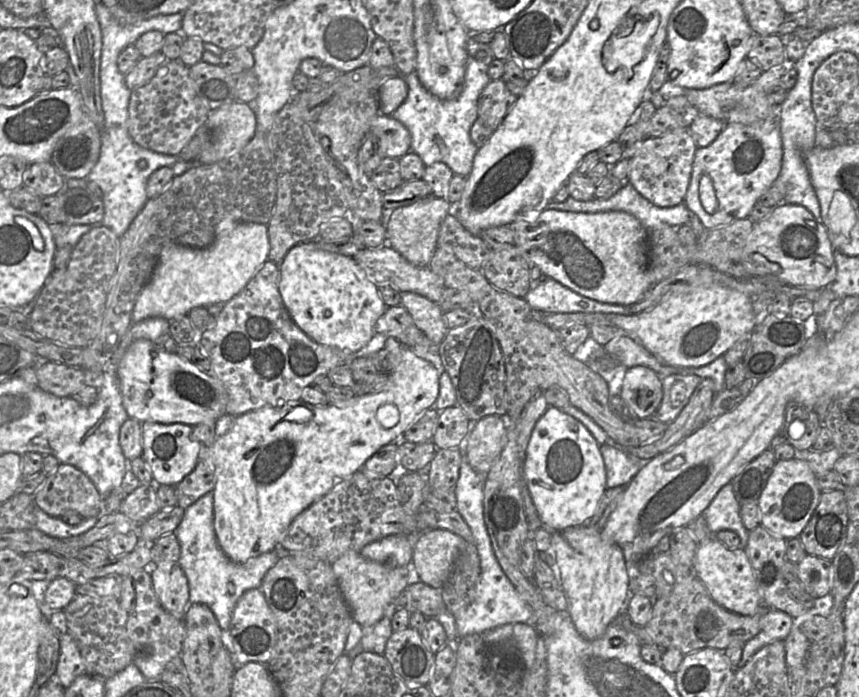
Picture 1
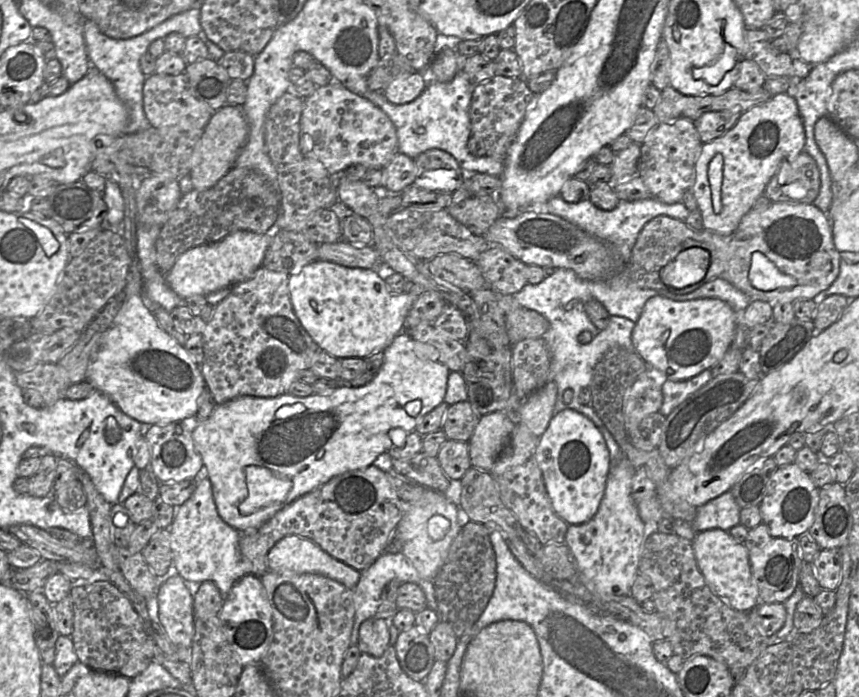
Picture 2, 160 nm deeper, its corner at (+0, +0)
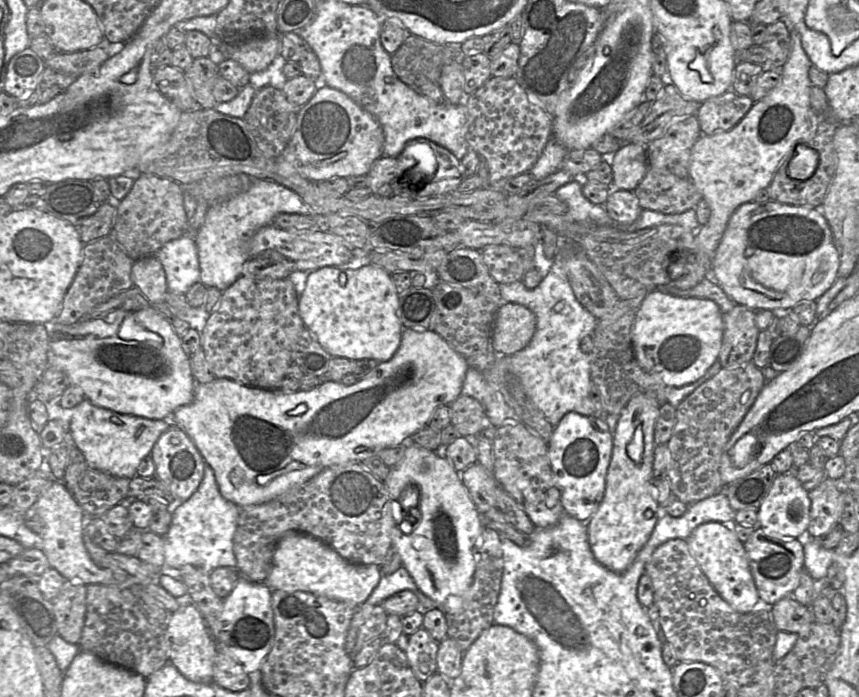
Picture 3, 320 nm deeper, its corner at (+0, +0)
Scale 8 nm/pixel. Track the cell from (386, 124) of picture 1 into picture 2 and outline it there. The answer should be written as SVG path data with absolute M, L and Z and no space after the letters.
M337 81L320 86L304 99L300 121L300 147L306 156L319 160L332 175L342 173L353 164L362 164L368 169L385 167L399 153L396 128L390 118L368 99L352 93Z

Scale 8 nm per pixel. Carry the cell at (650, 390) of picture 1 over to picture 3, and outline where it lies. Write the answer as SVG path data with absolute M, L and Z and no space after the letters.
M646 393L634 395L626 404L613 433L612 457L606 475L602 502L586 523L588 541L595 559L607 569L622 573L649 540L664 508L656 502L652 483L654 428L661 404Z

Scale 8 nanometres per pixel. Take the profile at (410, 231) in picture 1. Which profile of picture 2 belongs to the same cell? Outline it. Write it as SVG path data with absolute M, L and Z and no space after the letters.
M321 259L308 263L298 273L290 275L288 285L293 310L303 327L320 349L338 359L364 359L384 351L399 333L404 332L407 314L425 290L420 284L414 284L408 293L392 294L374 268L348 267Z

